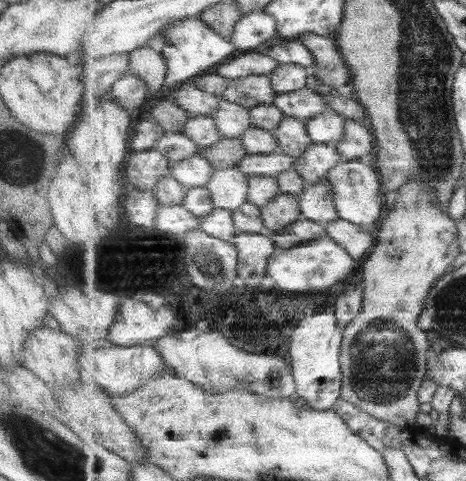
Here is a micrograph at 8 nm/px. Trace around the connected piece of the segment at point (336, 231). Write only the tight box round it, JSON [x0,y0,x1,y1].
[326,219,378,264]

